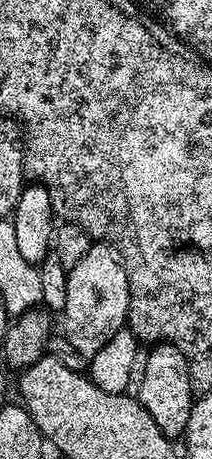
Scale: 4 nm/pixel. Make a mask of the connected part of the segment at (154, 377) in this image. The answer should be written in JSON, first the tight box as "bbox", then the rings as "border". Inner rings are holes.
{"bbox":[135,342,195,439],"border":[[[162,342],[154,345],[149,355],[144,355],[145,367],[139,370],[141,383],[137,386],[135,397],[143,408],[159,424],[159,432],[168,438],[180,439],[187,428],[187,416],[191,416],[191,408],[195,397],[195,383],[189,372],[189,360],[177,345],[171,342]]]}

